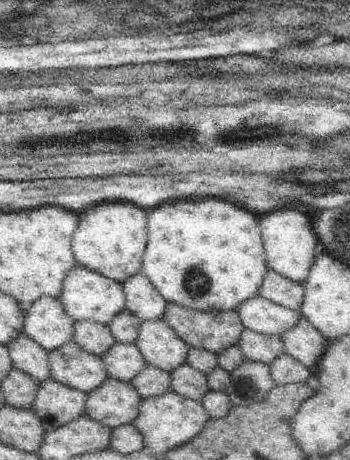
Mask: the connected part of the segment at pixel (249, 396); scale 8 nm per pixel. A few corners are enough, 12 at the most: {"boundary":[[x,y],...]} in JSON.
{"boundary":[[246,359],[230,373],[233,406],[260,402],[274,386],[271,365]]}

